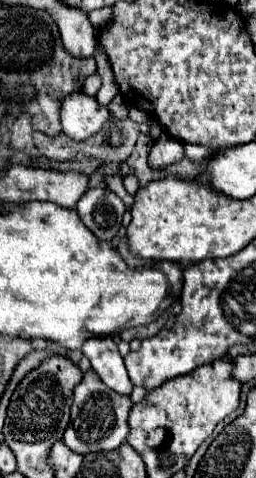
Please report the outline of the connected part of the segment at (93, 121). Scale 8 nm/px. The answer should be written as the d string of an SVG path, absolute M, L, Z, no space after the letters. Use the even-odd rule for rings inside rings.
M76 92L72 96L66 96L66 100L62 100L60 108L62 130L72 140L86 140L94 136L96 132L102 130L108 118L110 118L108 108L100 106L96 98L84 92Z

